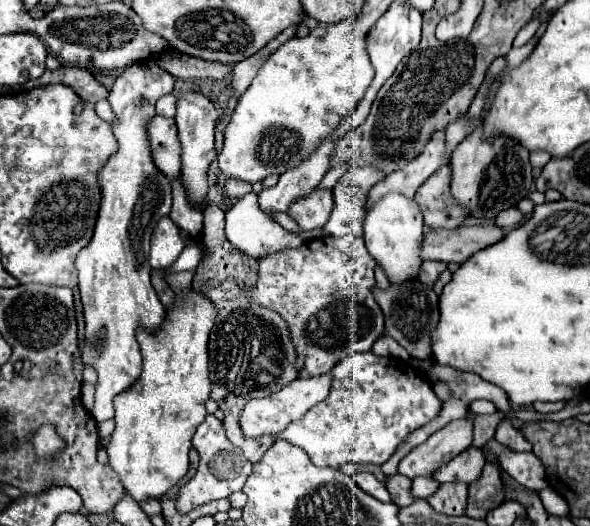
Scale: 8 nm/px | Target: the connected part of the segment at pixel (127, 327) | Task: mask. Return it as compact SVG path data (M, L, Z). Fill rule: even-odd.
M149 59L135 62L129 68L125 68L125 72L119 74L117 80L113 82L113 88L107 96L111 110L115 114L111 128L117 138L119 150L107 160L105 168L101 168L97 176L99 188L101 188L101 204L99 204L93 238L75 258L81 304L83 304L83 314L85 314L85 342L79 352L79 358L85 366L93 366L99 374L99 380L95 386L97 388L95 406L91 410L97 422L113 418L113 398L125 392L129 386L133 386L137 382L137 374L141 374L143 360L141 360L139 344L135 338L137 328L157 332L165 316L165 308L159 302L151 286L151 278L149 278L151 266L147 262L147 256L149 256L149 238L153 234L157 220L161 220L163 216L171 212L171 186L169 186L169 180L163 176L163 172L159 172L157 166L153 164L147 124L155 116L155 102L161 96L173 92L173 86L175 86L175 78L169 76L169 72L165 72L163 68L159 68L154 60Z

